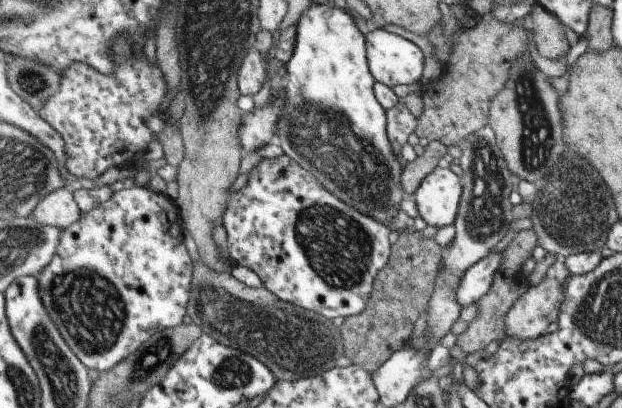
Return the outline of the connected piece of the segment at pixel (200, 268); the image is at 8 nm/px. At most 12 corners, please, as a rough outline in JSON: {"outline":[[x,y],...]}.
{"outline":[[197,256],[188,315],[278,380],[343,357],[323,315]]}

